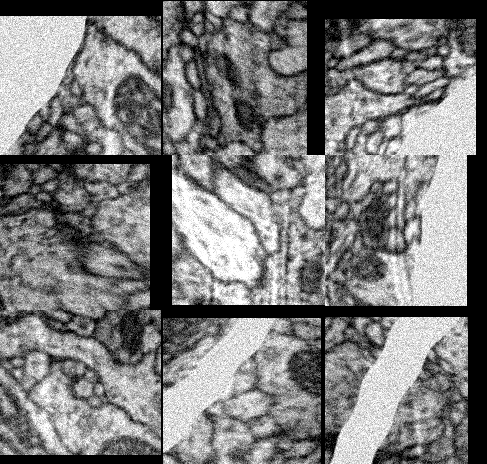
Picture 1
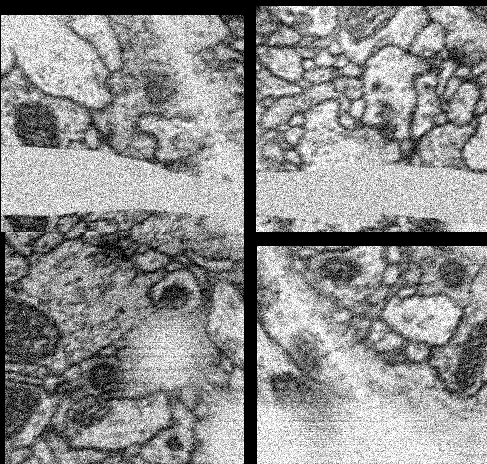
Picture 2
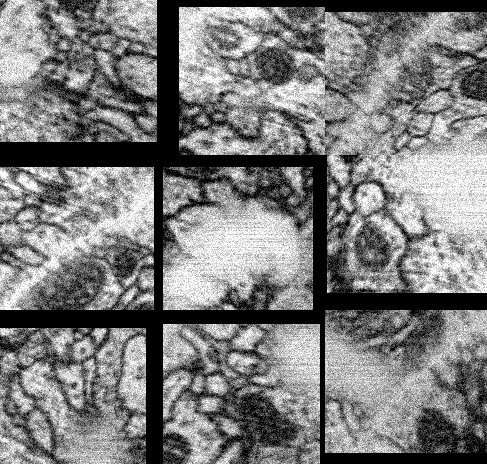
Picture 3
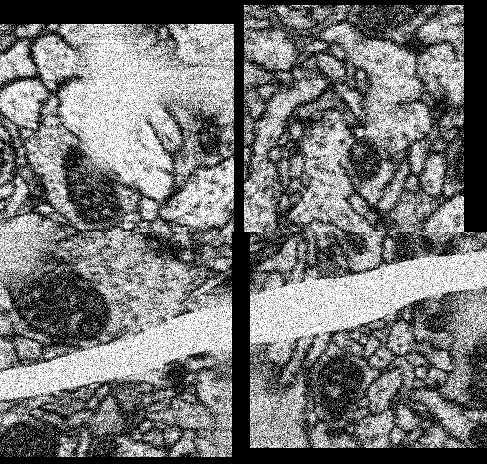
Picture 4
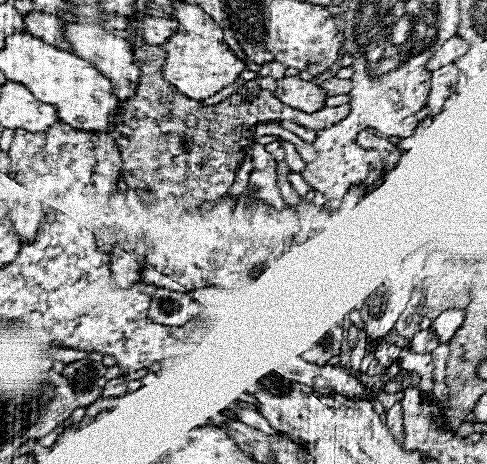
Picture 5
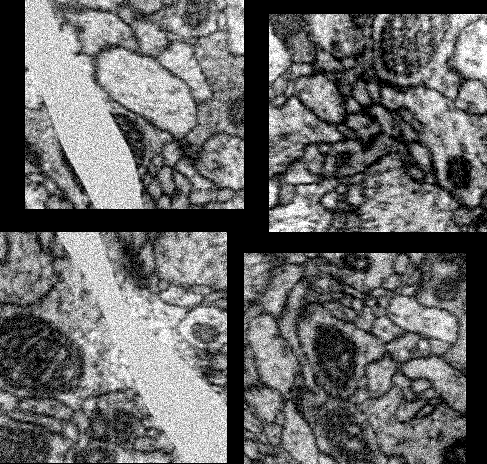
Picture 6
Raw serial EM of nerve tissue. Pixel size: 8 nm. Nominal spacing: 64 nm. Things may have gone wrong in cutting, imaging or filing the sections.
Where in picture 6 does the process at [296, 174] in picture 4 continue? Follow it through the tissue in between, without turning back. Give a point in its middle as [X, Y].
[355, 198]

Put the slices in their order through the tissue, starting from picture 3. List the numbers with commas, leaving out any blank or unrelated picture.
3, 5, 1, 2, 6, 4

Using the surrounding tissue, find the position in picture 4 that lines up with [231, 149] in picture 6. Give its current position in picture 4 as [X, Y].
[212, 187]

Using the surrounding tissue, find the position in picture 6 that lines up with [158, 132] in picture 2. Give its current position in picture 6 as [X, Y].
[233, 158]

